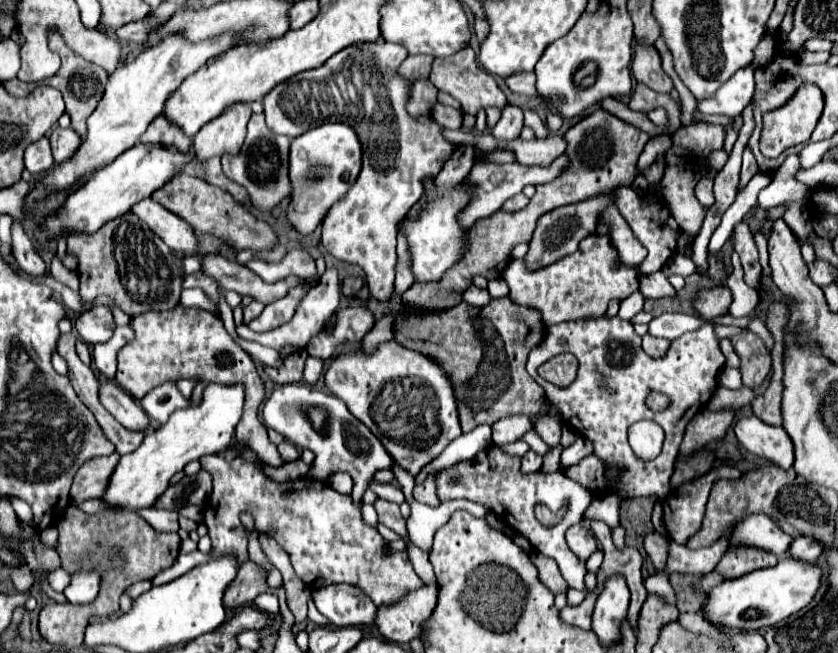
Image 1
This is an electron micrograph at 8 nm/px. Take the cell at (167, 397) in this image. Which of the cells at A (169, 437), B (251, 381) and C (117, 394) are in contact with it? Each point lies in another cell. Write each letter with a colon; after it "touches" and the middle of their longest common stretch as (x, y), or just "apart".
A: touches (174, 411)
B: touches (155, 386)
C: touches (145, 411)

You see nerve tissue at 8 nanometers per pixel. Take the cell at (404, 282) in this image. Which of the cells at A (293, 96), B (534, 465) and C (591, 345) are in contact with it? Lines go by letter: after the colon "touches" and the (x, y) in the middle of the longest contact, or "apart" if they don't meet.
A: touches (396, 260)
B: apart
C: apart

